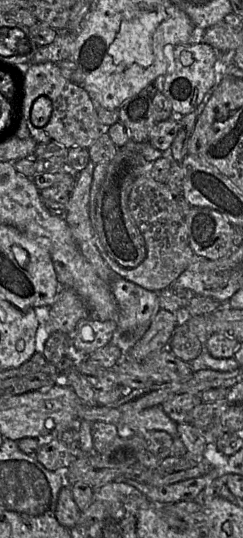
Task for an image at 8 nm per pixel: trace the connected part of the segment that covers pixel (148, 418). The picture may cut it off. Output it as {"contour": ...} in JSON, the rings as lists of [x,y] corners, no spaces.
{"contour":[[[154,406],[143,410],[127,410],[122,413],[117,431],[121,437],[133,436],[135,432],[148,431],[164,431],[176,436],[177,425],[166,415],[161,406]]]}

